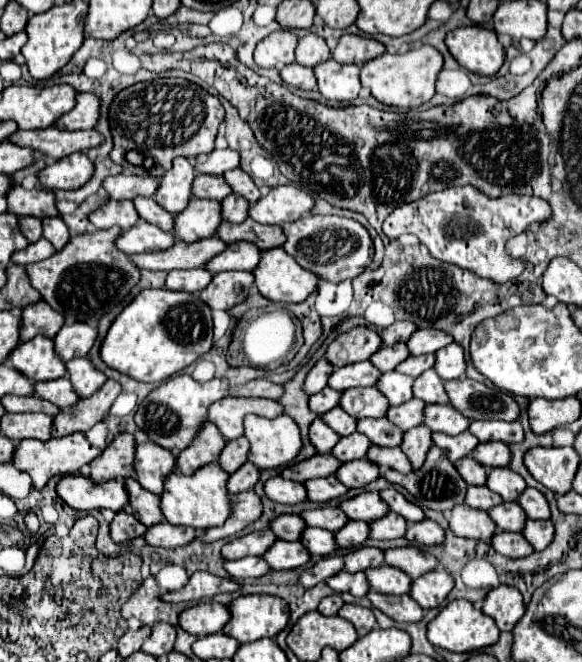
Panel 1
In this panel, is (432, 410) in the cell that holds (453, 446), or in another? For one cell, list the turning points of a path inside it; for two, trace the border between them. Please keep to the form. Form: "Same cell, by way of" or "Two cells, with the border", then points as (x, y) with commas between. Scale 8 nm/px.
Two cells, with the border (432, 432), (447, 433), (447, 435), (455, 436), (460, 435), (461, 433), (463, 433), (463, 431), (469, 430)

